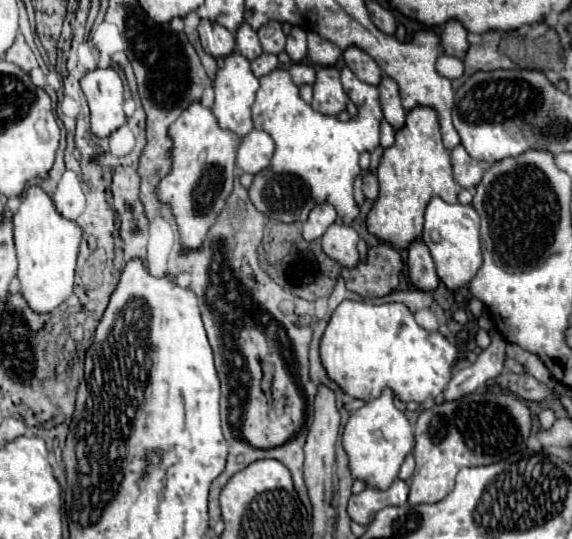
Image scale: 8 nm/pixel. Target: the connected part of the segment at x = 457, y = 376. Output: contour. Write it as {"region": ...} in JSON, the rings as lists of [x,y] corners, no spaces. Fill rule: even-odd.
{"region":[[[492,329],[490,335],[492,335],[492,343],[488,349],[476,355],[472,363],[466,363],[454,369],[454,377],[446,387],[444,401],[454,401],[462,395],[474,393],[486,387],[488,381],[496,379],[506,371],[506,341],[496,329]]]}

